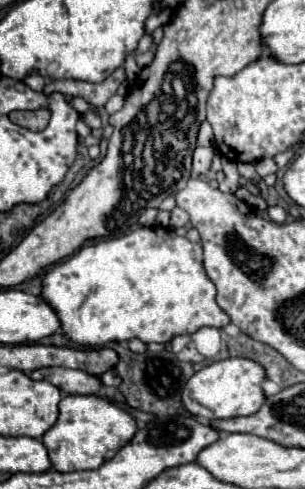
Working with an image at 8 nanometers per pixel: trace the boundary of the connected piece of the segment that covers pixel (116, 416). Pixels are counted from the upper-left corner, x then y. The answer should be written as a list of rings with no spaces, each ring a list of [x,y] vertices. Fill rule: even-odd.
[[[67,395],[59,401],[59,417],[55,425],[41,437],[41,441],[49,451],[53,469],[67,473],[77,469],[97,469],[97,465],[103,465],[113,457],[135,431],[135,419],[107,399],[95,395]]]

